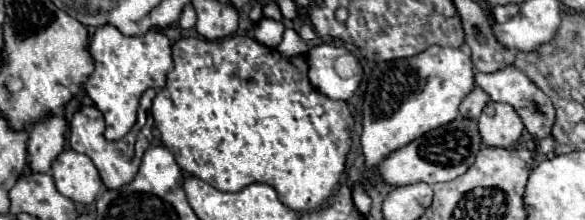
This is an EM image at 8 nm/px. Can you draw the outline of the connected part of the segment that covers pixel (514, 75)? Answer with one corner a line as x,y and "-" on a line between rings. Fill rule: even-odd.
505,67
501,71
495,73
475,73
475,83
491,97
491,101
495,103
507,103
511,107
515,107
517,115
521,117
525,129
533,135
533,139
543,139
551,135
551,127
555,123
555,107
551,103
551,99
537,89
535,83
531,83
517,67

